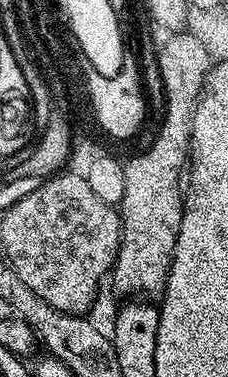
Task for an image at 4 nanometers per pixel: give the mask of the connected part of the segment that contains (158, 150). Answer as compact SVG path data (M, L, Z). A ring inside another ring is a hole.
M196 34L172 37L160 52L156 69L166 94L166 116L154 144L147 151L125 160L124 197L120 204L122 240L112 268L115 289L126 295L122 297L145 297L150 301L166 292L184 202L184 175L178 172L178 166L187 162L194 106L198 104L202 83L212 66L208 52Z

